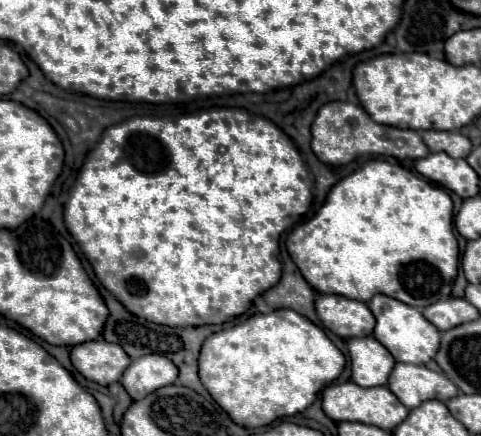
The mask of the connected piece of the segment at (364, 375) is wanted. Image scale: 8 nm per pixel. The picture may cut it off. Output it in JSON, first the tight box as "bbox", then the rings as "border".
{"bbox":[346,336,396,388],"border":[[[374,336],[348,338],[346,344],[352,366],[352,382],[364,388],[384,386],[396,364],[392,354]]]}

